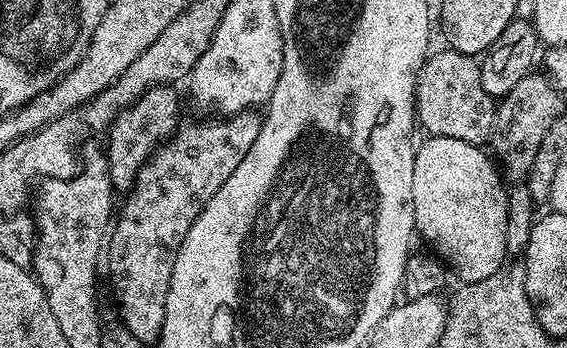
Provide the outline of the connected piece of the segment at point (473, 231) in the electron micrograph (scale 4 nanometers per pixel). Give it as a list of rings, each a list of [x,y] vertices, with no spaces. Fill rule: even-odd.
[[[435,135],[425,140],[427,143],[417,148],[414,153],[414,168],[412,169],[412,201],[414,202],[414,225],[417,234],[422,235],[422,239],[427,243],[429,250],[443,260],[451,272],[454,271],[459,275],[462,283],[475,283],[476,281],[484,281],[484,277],[492,277],[497,271],[501,271],[507,262],[506,246],[504,245],[505,234],[508,233],[508,198],[507,188],[502,188],[503,176],[500,174],[499,168],[496,166],[495,160],[489,154],[486,155],[481,146],[477,143],[469,143],[468,141],[456,141],[452,137],[440,137]]]

